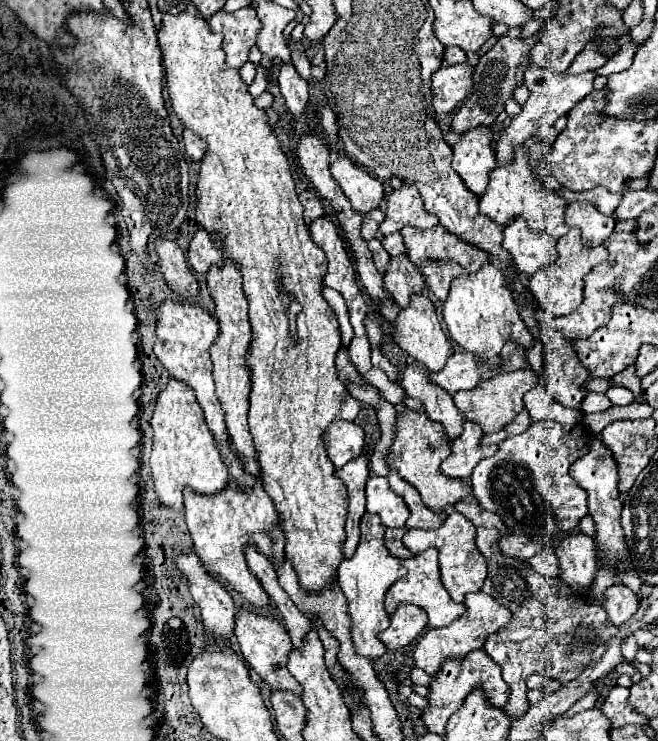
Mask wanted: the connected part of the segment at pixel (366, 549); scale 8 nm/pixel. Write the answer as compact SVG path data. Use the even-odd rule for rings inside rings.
M364 514L360 520L360 542L352 558L346 558L338 566L338 586L348 600L348 614L352 618L352 640L360 656L370 660L380 658L386 646L376 638L376 634L390 626L388 612L384 610L386 590L402 576L402 560L390 556L384 546L384 526L376 514Z

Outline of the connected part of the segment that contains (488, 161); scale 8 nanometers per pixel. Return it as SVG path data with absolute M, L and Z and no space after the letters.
M476 126L466 130L460 134L452 150L452 168L476 196L482 196L488 186L488 172L496 166L492 126Z

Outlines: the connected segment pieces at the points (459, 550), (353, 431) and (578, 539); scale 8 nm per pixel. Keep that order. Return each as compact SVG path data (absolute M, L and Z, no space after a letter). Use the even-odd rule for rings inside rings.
M452 510L446 520L442 522L440 528L434 530L424 530L424 528L410 528L404 536L404 546L408 546L408 550L412 554L420 554L428 548L436 548L440 552L440 574L442 574L442 584L448 590L448 594L452 596L454 602L464 602L466 594L470 592L480 592L486 580L486 558L482 556L482 552L476 546L476 530L474 524L464 518L460 512Z
M337 421L324 434L328 458L340 470L346 462L360 456L364 450L364 430L354 422Z
M582 532L568 534L556 548L556 554L562 566L560 578L576 592L588 596L588 586L600 568L594 554L594 540Z

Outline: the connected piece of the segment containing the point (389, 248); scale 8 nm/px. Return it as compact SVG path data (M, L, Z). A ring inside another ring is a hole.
M394 232L394 234L386 236L386 238L382 240L382 244L384 244L384 248L386 248L386 252L388 252L390 256L396 256L396 254L406 252L406 244L404 244L404 238L402 238L400 232Z

